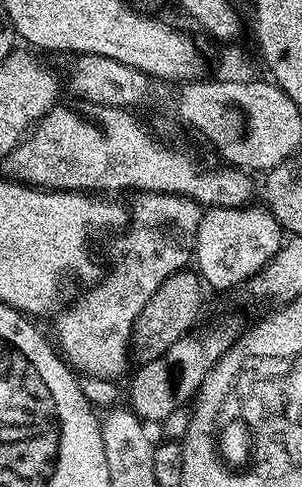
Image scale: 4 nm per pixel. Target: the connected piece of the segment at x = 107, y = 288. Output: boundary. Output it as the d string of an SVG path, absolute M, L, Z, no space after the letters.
M155 191L135 194L133 199L134 204L128 207L128 226L110 247L110 272L71 307L63 306L53 316L57 350L82 377L114 381L117 375L127 374L126 366L132 363L134 323L140 317L140 309L148 305L148 297L160 289L169 275L191 262L194 254L203 212L196 200Z

